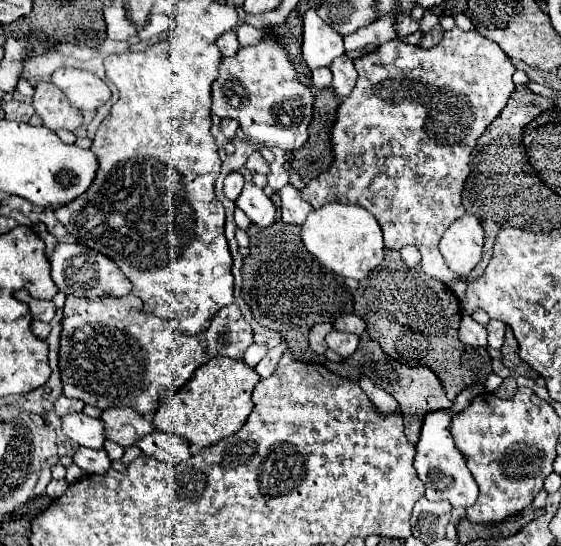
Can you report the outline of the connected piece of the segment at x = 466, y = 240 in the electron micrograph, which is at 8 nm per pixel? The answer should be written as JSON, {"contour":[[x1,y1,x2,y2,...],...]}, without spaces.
{"contour":[[463,215,441,237,441,255,459,275,467,277,481,259,483,227,473,215]]}

